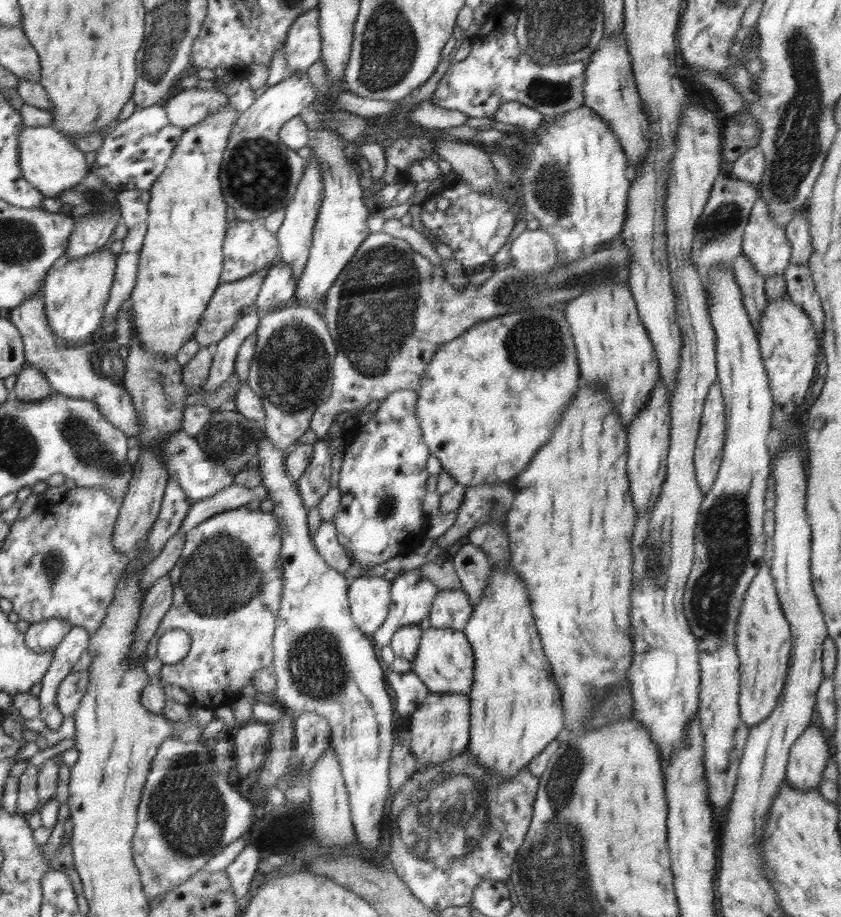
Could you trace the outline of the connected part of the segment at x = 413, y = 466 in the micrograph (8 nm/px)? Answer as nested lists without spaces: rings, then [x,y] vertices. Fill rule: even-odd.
[[[400,389],[392,392],[392,395],[386,396],[386,399],[378,410],[374,412],[374,416],[370,418],[370,421],[360,426],[361,431],[356,438],[348,441],[345,451],[342,456],[342,464],[340,464],[338,490],[340,490],[340,505],[338,505],[338,511],[336,511],[336,517],[334,518],[335,528],[338,532],[338,542],[342,544],[346,551],[351,551],[354,557],[354,569],[351,575],[361,575],[363,571],[367,570],[368,566],[376,566],[376,564],[382,564],[394,556],[411,554],[424,542],[428,527],[428,519],[425,516],[425,512],[422,510],[422,500],[426,496],[426,480],[428,480],[428,471],[426,471],[426,463],[430,457],[427,444],[422,440],[422,431],[419,428],[417,413],[416,413],[417,393],[412,389]]]

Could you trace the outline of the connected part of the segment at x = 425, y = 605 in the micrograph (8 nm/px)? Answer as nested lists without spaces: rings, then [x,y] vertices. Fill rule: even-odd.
[[[420,568],[402,572],[392,581],[388,615],[372,633],[376,646],[388,646],[392,635],[402,626],[414,624],[430,616],[430,607],[438,595],[438,586],[420,575]]]

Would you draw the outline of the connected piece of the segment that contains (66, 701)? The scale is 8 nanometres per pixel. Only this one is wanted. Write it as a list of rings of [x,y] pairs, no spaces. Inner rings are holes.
[[[89,670],[72,672],[68,678],[60,684],[57,690],[57,706],[62,716],[73,716],[90,684]]]

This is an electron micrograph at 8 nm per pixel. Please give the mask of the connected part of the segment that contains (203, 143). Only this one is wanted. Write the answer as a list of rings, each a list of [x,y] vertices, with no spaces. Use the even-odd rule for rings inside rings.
[[[230,101],[216,113],[184,129],[166,167],[150,188],[147,232],[140,250],[136,284],[129,299],[134,311],[134,325],[144,349],[160,357],[174,357],[186,341],[194,338],[194,331],[202,319],[214,291],[220,284],[223,267],[222,244],[226,236],[226,203],[220,185],[220,167],[228,139],[239,113]]]

